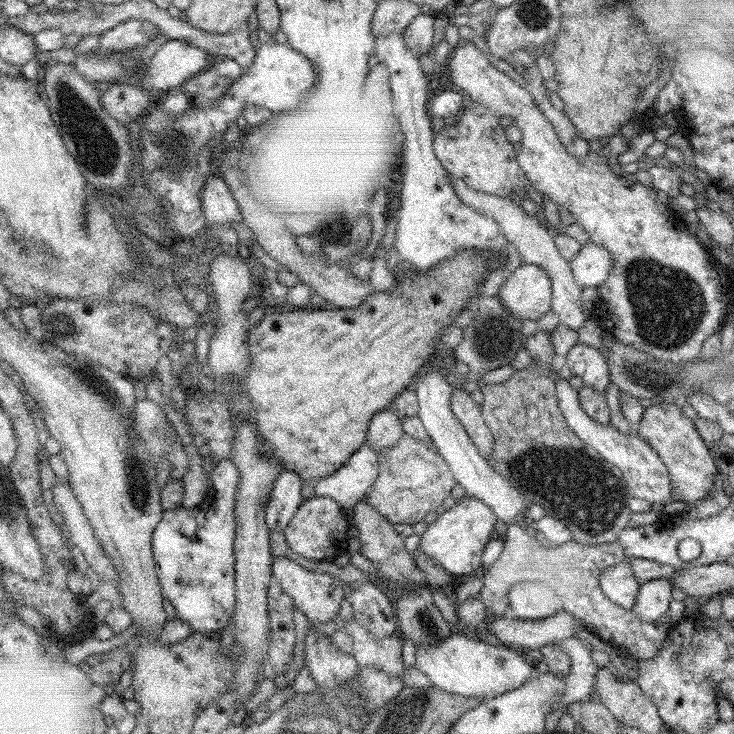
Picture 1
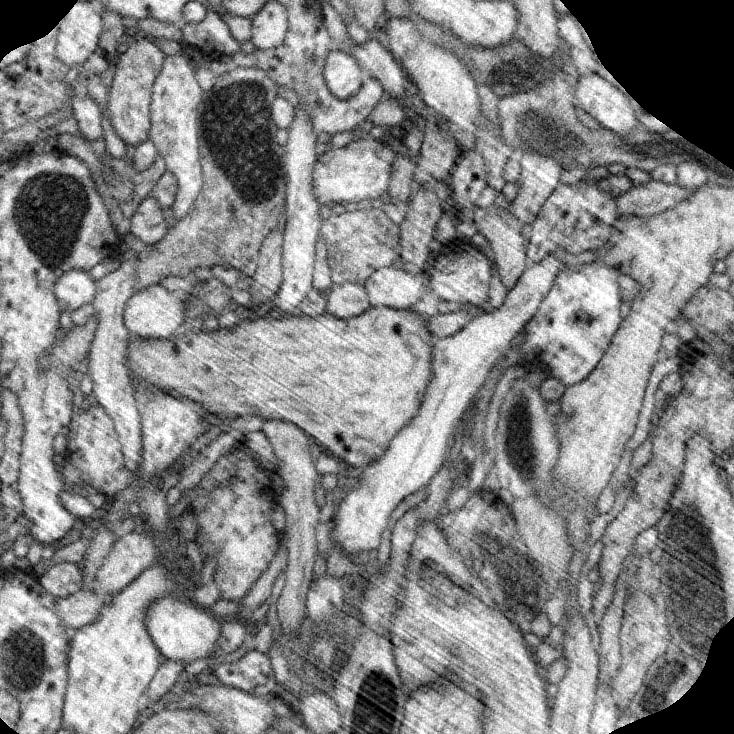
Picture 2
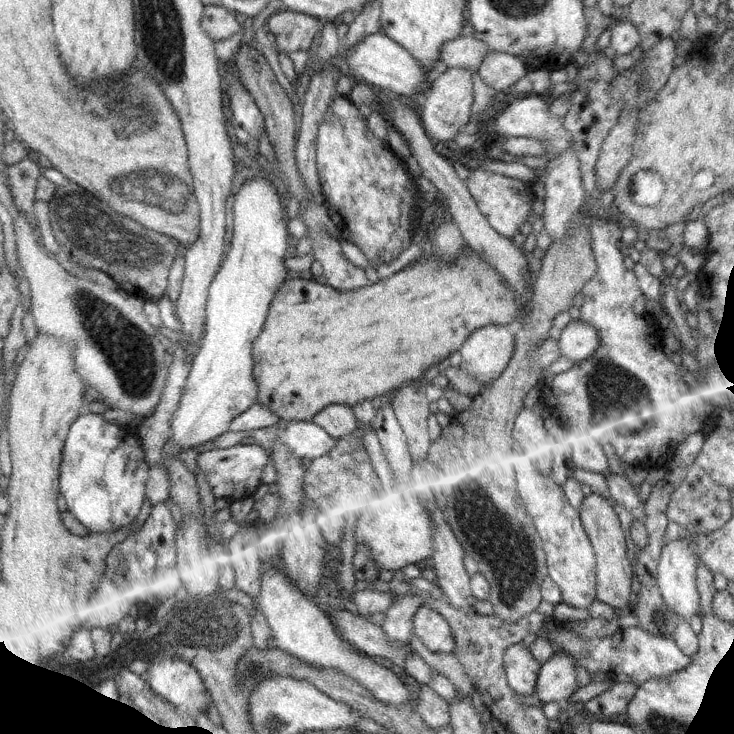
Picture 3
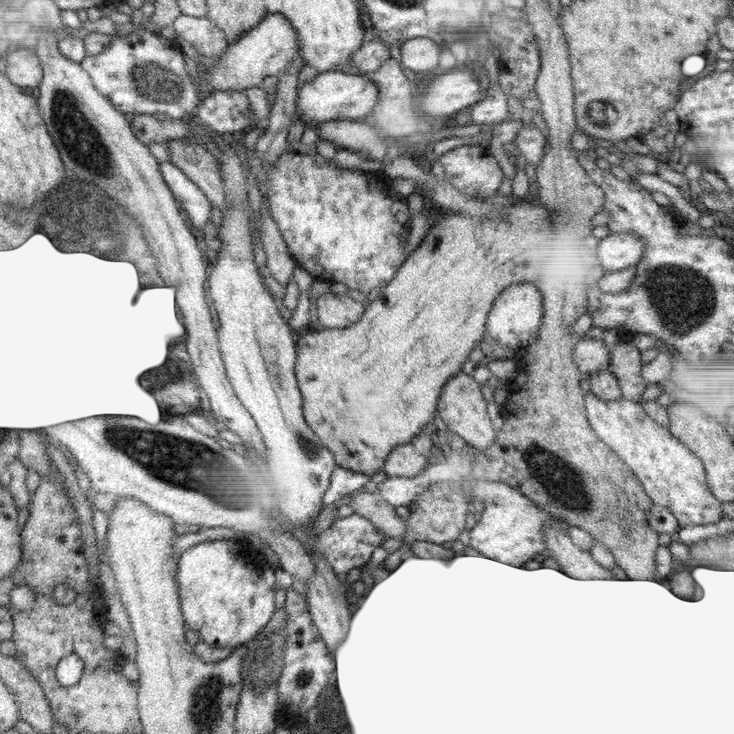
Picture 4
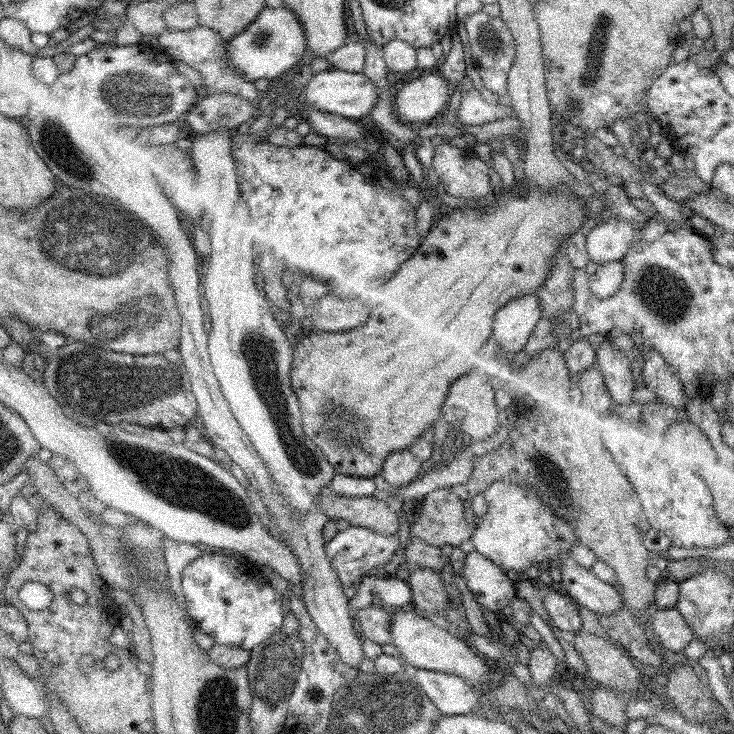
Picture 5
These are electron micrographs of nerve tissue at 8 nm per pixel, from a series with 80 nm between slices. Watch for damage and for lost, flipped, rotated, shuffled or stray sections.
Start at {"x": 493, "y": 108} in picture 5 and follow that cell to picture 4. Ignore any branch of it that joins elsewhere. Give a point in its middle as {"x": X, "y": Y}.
{"x": 493, "y": 110}

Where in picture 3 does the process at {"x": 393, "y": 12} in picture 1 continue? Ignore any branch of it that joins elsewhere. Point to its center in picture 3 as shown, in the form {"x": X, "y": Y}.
{"x": 466, "y": 52}

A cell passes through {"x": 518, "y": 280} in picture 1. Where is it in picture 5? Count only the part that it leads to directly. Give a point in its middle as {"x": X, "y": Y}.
{"x": 513, "y": 322}

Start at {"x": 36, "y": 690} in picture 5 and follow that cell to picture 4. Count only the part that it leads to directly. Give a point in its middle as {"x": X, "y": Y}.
{"x": 1, "y": 710}

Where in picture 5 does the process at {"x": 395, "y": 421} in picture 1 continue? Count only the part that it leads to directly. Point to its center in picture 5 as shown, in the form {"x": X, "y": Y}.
{"x": 398, "y": 468}

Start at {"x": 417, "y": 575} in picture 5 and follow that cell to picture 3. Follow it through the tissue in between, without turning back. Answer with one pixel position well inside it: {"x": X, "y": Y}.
{"x": 301, "y": 551}

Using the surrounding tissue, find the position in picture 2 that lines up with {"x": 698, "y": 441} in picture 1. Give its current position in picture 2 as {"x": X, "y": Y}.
{"x": 115, "y": 86}

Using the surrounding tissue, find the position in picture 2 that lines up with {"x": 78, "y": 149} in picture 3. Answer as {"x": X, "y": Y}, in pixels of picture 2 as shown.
{"x": 496, "y": 654}

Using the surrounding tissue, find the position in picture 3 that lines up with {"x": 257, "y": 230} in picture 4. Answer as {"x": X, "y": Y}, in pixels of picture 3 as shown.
{"x": 292, "y": 154}

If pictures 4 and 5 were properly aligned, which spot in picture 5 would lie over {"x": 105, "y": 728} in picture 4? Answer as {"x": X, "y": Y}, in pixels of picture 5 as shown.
{"x": 123, "y": 726}

